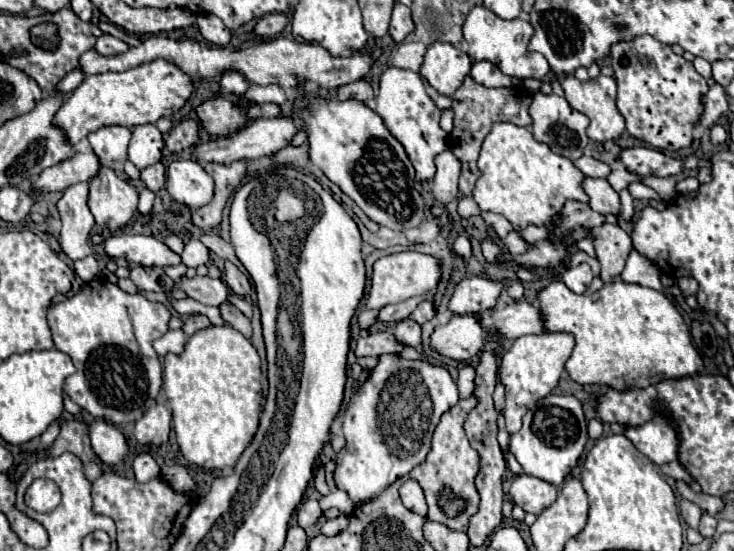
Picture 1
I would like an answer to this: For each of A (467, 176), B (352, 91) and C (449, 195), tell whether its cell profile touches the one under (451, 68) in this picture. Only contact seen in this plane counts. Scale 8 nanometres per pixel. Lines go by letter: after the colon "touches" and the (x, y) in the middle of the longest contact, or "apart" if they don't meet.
A: touches (460, 86)
B: apart
C: apart

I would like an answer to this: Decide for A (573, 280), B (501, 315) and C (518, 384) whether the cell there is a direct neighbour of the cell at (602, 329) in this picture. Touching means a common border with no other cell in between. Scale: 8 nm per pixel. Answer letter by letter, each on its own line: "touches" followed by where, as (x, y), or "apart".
A: touches (570, 288)
B: touches (543, 316)
C: touches (573, 347)

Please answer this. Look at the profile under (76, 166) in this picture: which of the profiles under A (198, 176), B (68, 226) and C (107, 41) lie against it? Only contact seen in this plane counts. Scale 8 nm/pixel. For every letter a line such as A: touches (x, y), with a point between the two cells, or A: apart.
A: apart
B: touches (75, 183)
C: apart

